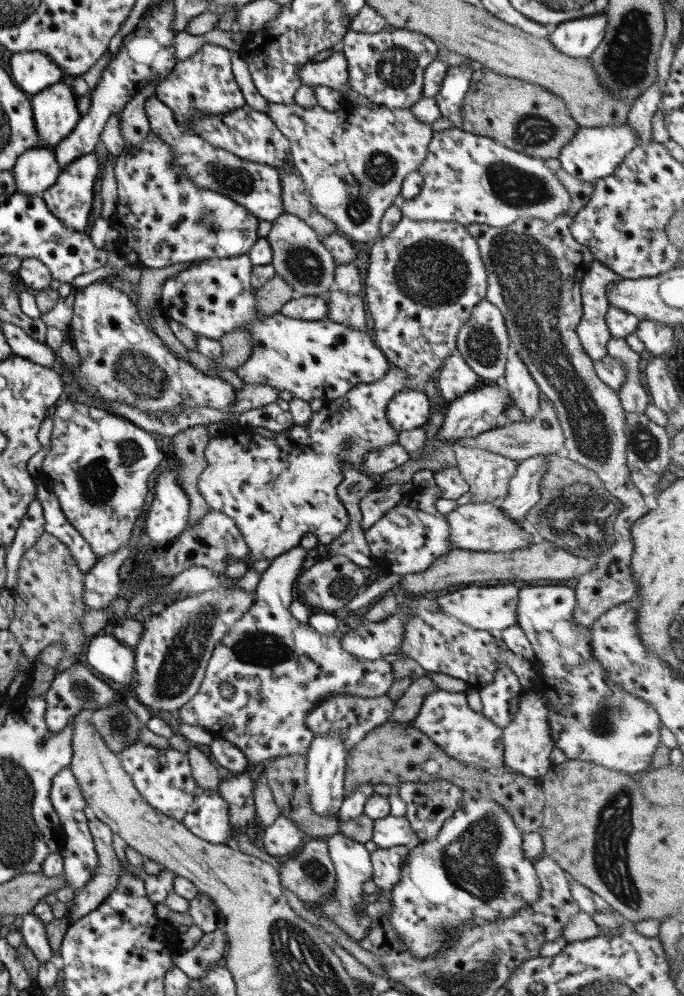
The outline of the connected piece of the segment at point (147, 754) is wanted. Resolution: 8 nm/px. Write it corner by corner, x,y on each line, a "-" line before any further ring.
135,742
122,748
117,757
135,790
153,810
175,819
193,836
210,844
225,844
229,839
227,801
223,800
215,788
206,790
195,785
187,753

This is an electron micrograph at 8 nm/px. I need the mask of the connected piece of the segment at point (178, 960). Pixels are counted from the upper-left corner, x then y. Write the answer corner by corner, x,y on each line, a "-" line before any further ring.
218,922
215,929
203,930
201,938
191,949
172,956
174,966
184,972
189,979
198,979
212,964
221,963
225,956
227,935

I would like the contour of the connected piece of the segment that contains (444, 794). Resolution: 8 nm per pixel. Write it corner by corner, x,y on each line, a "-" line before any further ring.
432,781
429,783
401,783
395,788
399,800
406,805
405,818
408,820
411,831
419,842
434,840
441,828
443,821
452,816
459,809
461,789
447,781

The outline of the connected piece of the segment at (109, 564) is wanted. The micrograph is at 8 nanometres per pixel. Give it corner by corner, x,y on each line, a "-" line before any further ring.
128,544
119,550
95,559
95,565
84,574
82,603
87,608
100,610
111,604
120,588
119,567
129,554

